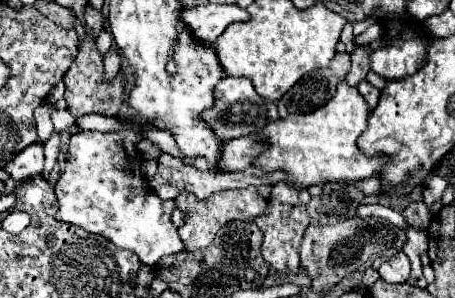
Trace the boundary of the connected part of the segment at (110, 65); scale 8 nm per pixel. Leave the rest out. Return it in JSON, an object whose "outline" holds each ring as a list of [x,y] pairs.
{"outline":[[[111,49],[111,51],[105,55],[105,79],[113,81],[115,75],[119,73],[119,69],[121,69],[121,57],[117,55],[117,51]]]}

